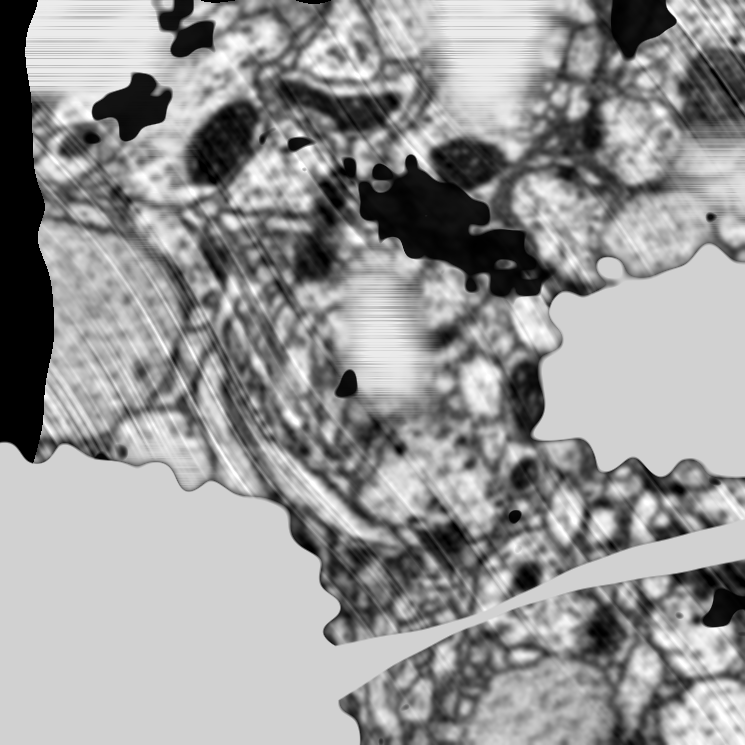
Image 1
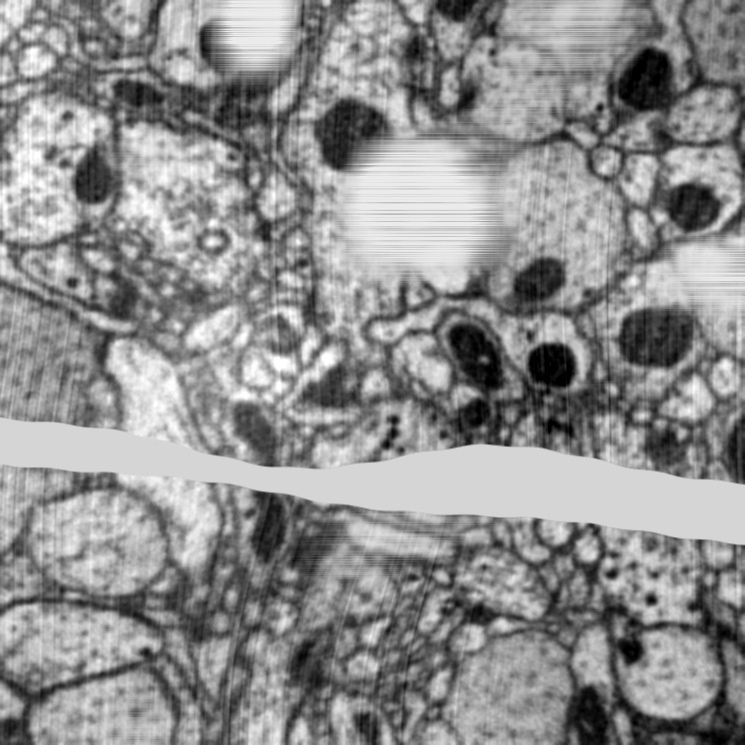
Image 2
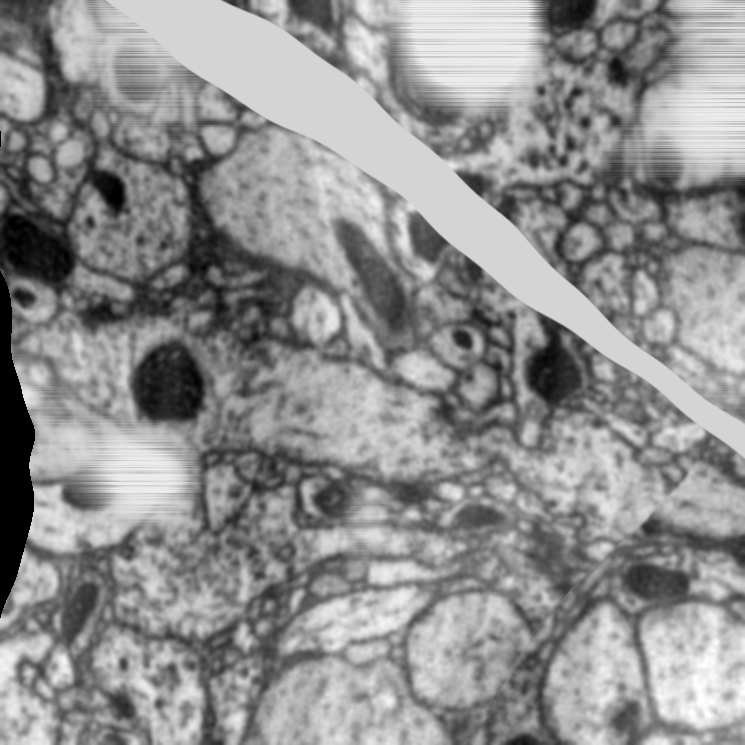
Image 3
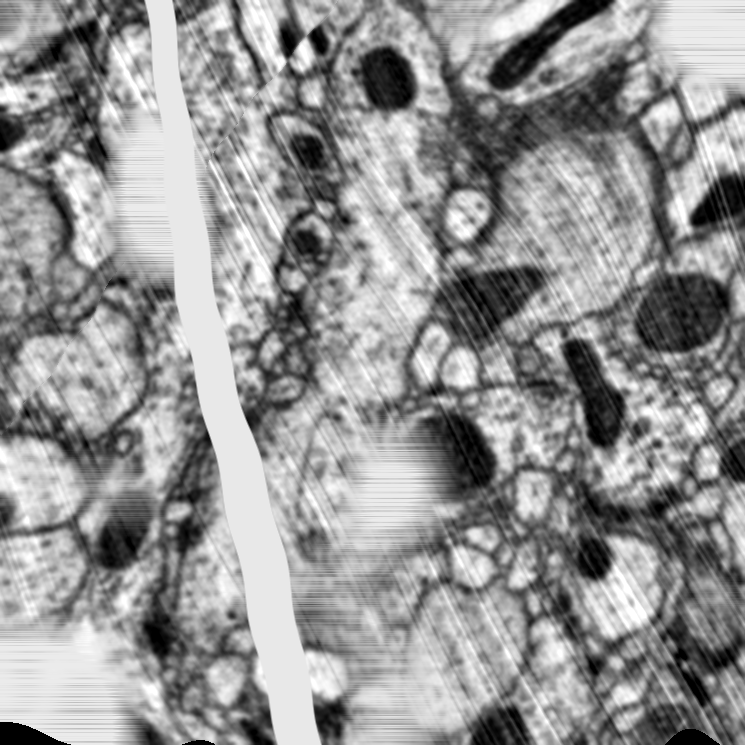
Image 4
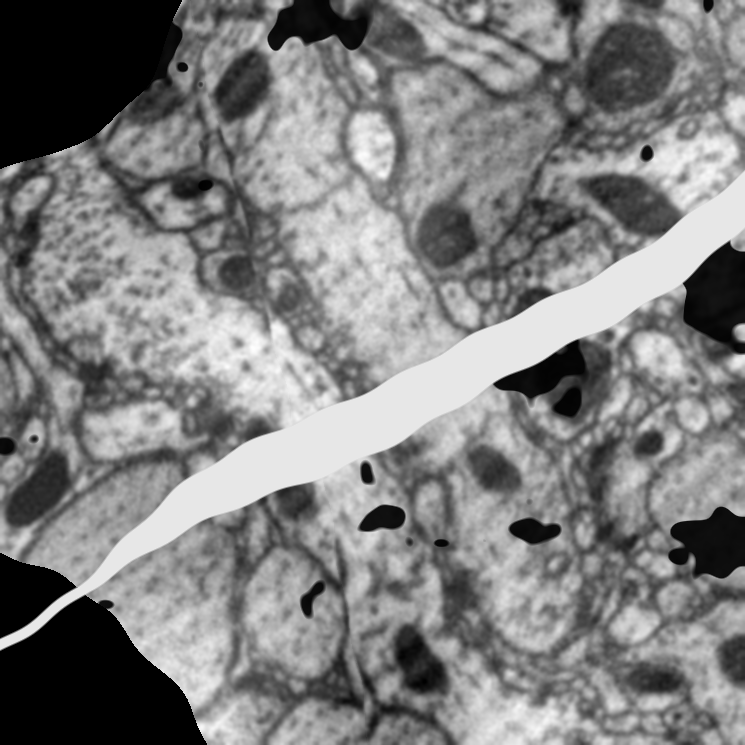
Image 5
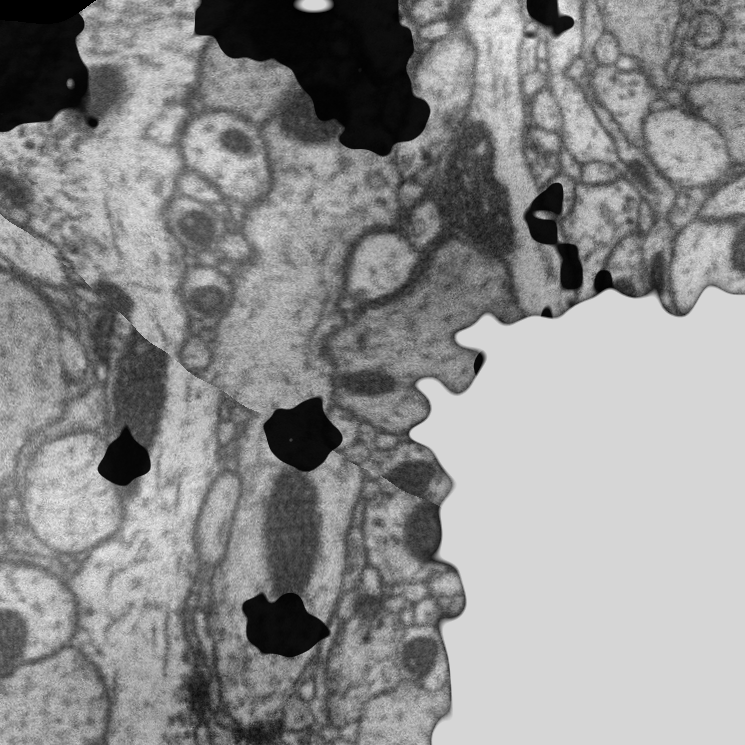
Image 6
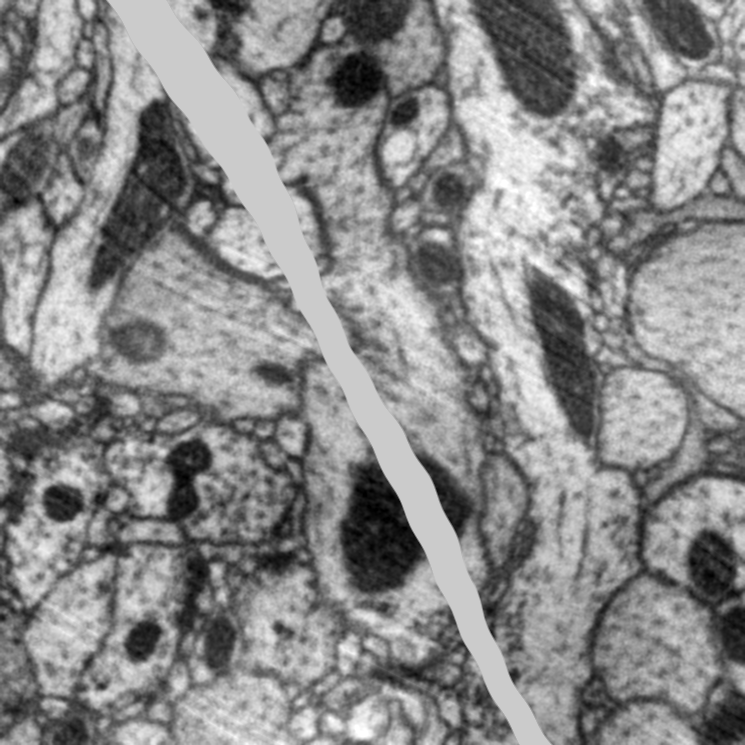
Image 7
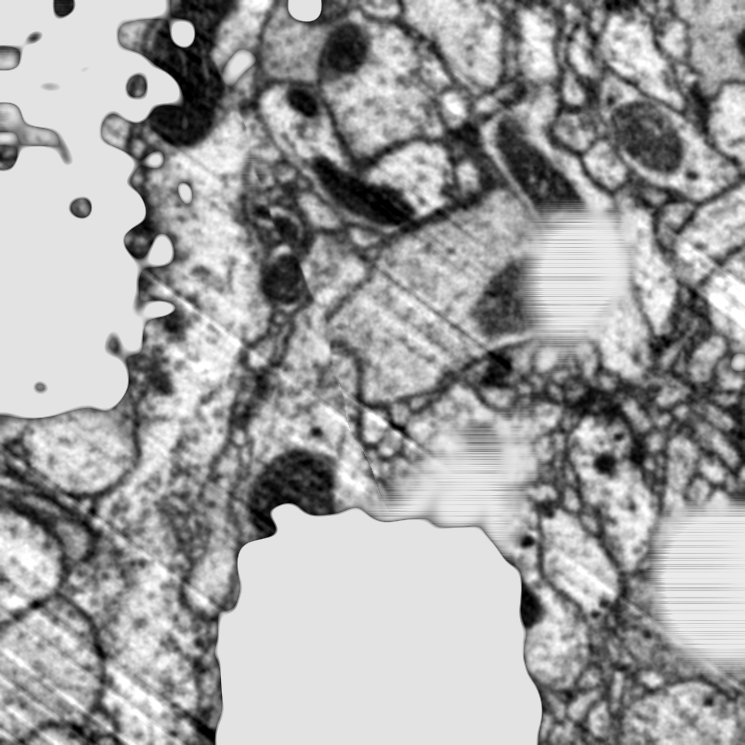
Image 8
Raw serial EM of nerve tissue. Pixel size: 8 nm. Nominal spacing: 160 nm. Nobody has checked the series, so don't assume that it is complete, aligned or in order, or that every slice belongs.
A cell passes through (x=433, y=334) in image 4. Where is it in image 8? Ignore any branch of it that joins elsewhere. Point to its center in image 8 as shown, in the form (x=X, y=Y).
(x=376, y=421)

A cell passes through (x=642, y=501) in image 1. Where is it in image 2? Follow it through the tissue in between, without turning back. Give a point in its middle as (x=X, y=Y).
(x=586, y=549)

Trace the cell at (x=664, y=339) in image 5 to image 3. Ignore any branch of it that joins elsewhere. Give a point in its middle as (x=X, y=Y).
(x=581, y=239)

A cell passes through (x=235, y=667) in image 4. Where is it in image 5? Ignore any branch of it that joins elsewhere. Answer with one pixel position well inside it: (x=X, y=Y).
(x=614, y=698)

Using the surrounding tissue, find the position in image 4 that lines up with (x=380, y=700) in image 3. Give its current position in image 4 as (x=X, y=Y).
(x=10, y=297)

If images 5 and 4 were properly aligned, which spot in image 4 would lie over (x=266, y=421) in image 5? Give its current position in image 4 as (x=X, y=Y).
(x=217, y=273)

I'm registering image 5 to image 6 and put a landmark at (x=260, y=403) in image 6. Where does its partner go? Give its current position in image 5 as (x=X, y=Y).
(x=401, y=347)

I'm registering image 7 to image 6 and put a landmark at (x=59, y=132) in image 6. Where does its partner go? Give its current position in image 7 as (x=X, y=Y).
(x=566, y=87)

